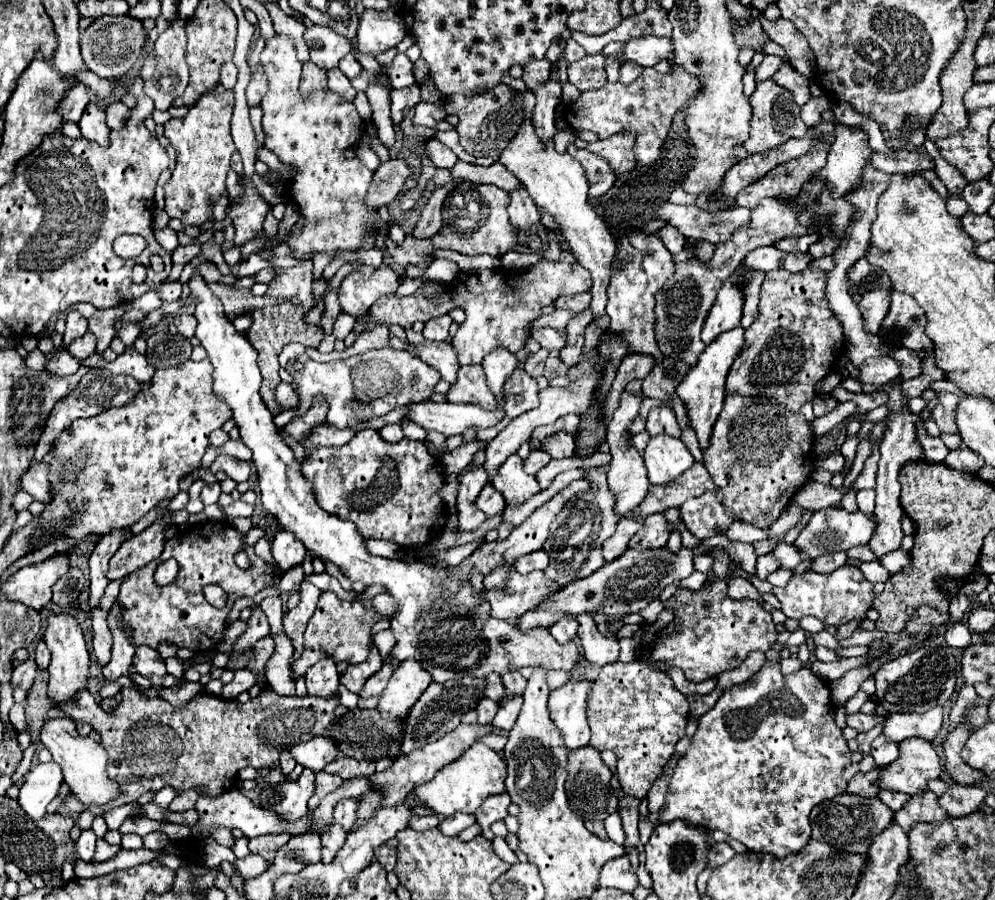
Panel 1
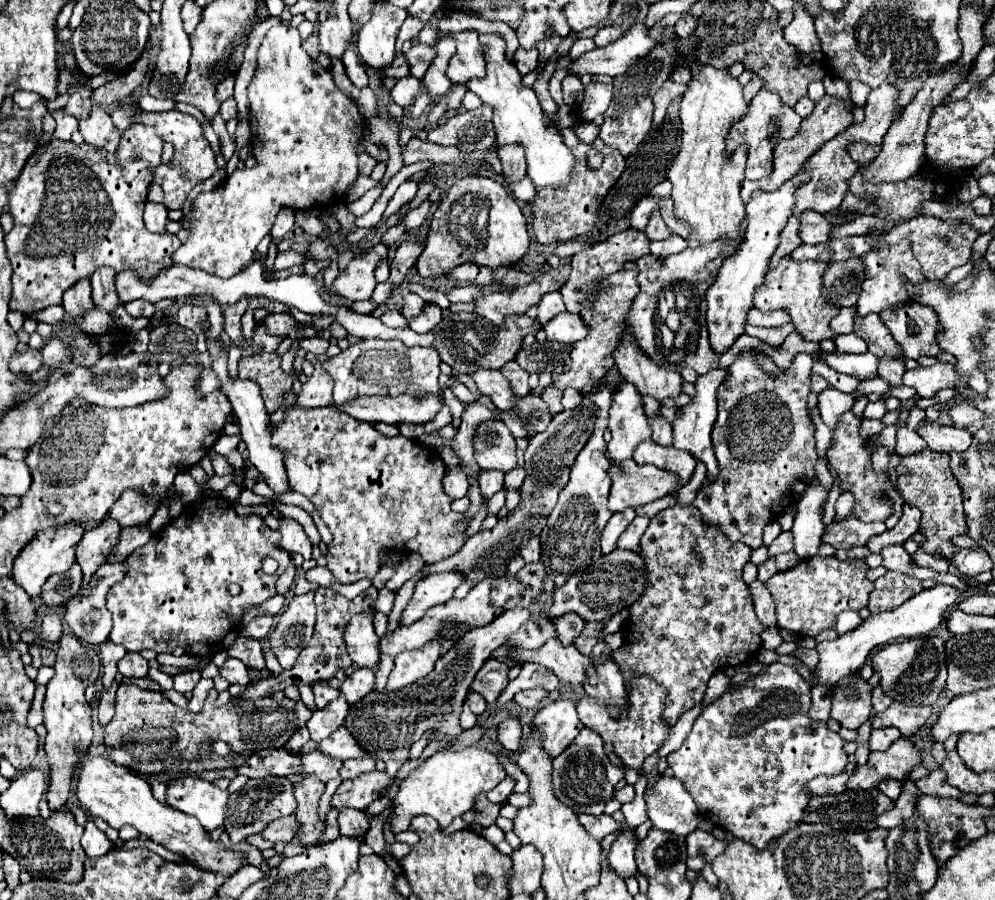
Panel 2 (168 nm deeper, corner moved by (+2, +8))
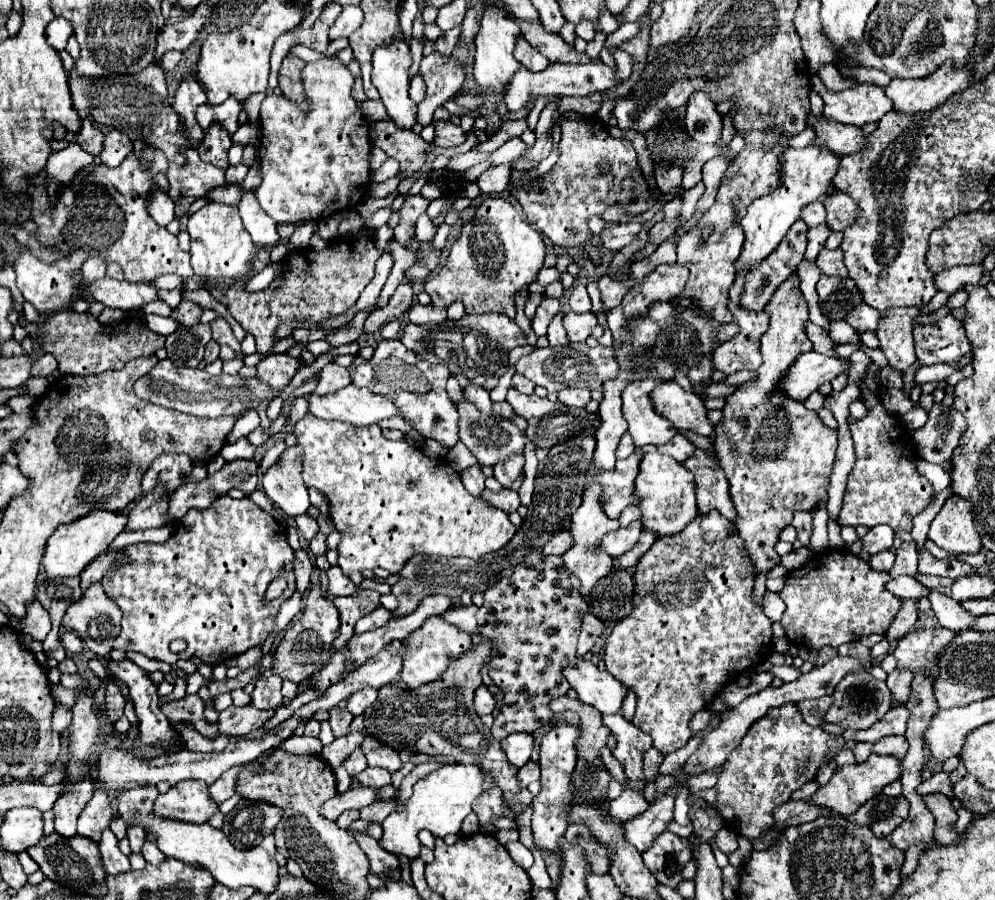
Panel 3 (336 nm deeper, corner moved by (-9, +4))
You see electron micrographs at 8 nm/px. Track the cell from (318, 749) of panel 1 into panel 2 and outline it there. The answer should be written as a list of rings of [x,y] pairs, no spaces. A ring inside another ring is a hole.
[[[341,726],[331,736],[327,736],[325,740],[321,740],[319,746],[317,746],[317,750],[321,750],[327,756],[341,758],[341,760],[365,756],[365,752],[359,748],[359,744],[353,740],[353,736],[347,732],[345,726]]]

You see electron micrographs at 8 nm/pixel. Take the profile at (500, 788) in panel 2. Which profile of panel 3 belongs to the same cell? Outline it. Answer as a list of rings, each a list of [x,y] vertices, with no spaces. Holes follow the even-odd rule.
[[[526,762],[520,770],[518,770],[518,784],[520,784],[520,788],[526,788],[530,782],[534,782],[534,780],[538,780],[540,778],[540,766],[538,766],[538,762]]]

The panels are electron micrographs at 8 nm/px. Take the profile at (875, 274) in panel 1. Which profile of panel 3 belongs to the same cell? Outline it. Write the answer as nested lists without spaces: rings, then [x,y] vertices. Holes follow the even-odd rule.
[[[822,274],[816,290],[820,296],[820,310],[828,320],[844,320],[848,312],[864,304],[862,292],[856,288],[852,278]]]

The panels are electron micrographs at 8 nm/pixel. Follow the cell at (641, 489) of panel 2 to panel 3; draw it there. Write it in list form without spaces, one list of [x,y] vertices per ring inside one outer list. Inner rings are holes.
[[[632,454],[626,460],[618,460],[614,470],[598,474],[600,484],[604,484],[602,500],[604,500],[604,512],[608,512],[608,516],[618,518],[626,506],[638,504],[638,498],[634,494],[638,462],[640,454]]]

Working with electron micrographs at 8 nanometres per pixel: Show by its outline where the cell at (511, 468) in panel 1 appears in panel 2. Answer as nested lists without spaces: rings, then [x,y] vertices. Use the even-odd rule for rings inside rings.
[[[499,418],[485,420],[477,426],[475,458],[481,470],[503,470],[509,472],[517,466],[515,458],[515,438],[509,428]]]

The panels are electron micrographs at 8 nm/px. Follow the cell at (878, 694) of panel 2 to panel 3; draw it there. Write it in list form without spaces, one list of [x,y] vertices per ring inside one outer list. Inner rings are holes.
[[[896,668],[892,674],[888,674],[888,680],[886,682],[888,682],[888,688],[892,692],[892,702],[896,702],[896,706],[906,704],[908,702],[908,696],[910,696],[912,674]]]

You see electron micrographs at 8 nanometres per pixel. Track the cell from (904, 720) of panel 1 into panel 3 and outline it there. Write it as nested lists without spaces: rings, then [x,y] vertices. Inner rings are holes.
[[[898,706],[898,708],[890,708],[882,720],[878,720],[872,728],[866,730],[858,730],[856,732],[856,740],[858,742],[878,742],[884,736],[890,734],[904,734],[906,732],[906,724],[910,718],[910,710],[906,706]]]

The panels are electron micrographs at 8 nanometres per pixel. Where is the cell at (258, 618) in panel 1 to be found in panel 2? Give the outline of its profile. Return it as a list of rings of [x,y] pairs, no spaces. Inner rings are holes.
[[[239,636],[233,646],[227,648],[227,654],[233,658],[239,658],[247,668],[257,670],[257,680],[265,680],[269,678],[267,666],[265,666],[265,658],[263,658],[263,650],[261,650],[261,642],[259,640],[251,640],[251,638],[243,638]]]

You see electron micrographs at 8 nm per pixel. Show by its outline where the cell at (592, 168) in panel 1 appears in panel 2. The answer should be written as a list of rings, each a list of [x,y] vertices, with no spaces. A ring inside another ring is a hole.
[[[565,128],[561,130],[561,138],[567,144],[567,148],[573,152],[575,156],[575,166],[573,166],[573,176],[569,180],[569,184],[565,184],[565,188],[543,188],[537,190],[535,198],[529,202],[531,210],[533,210],[533,232],[537,236],[537,242],[541,244],[553,244],[553,242],[567,242],[567,240],[575,240],[585,236],[597,222],[599,222],[599,206],[603,202],[603,198],[607,196],[607,192],[615,186],[615,182],[621,178],[623,170],[625,170],[625,158],[615,150],[603,144],[601,138],[597,138],[593,144],[585,144],[577,138],[573,128]],[[591,148],[597,148],[599,152],[603,152],[605,160],[603,166],[599,170],[589,170],[587,168],[587,152]]]

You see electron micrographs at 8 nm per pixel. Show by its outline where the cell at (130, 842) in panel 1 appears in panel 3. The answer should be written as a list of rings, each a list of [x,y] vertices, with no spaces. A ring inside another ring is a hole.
[[[132,826],[132,828],[128,828],[128,840],[130,840],[132,852],[140,852],[140,848],[142,848],[142,844],[146,840],[146,832],[142,828]]]

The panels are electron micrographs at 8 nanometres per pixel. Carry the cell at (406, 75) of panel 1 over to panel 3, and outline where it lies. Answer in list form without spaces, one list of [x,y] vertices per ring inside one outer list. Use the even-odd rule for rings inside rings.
[[[456,26],[448,32],[442,32],[442,36],[434,42],[434,52],[438,52],[440,56],[452,56],[456,42],[458,42],[458,36],[460,36],[460,26]]]

